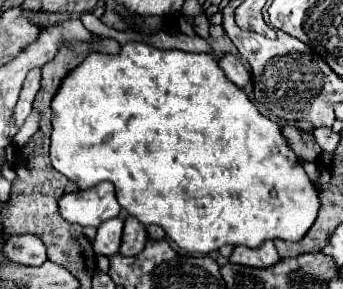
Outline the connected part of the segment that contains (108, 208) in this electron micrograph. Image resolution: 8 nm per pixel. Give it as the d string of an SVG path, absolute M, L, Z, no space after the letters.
M104 181L90 191L68 193L60 199L60 213L66 221L78 223L82 227L92 225L98 227L100 223L118 217L120 205L114 195L112 183Z

